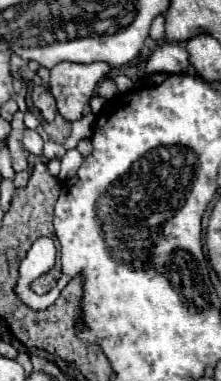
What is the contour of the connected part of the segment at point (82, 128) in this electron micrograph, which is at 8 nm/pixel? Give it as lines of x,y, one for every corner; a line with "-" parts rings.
86,113
80,121
76,121
76,123
74,123
74,131
72,131
70,137
66,139
66,149
74,149
80,139
90,137
90,135
92,135
92,125
94,125
94,121
96,121
96,115
92,115
92,113

